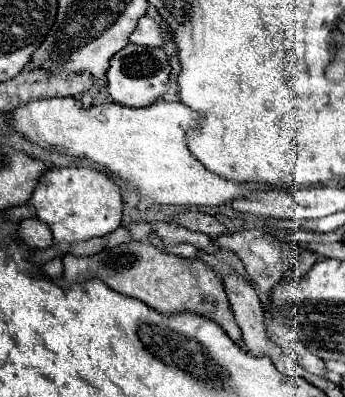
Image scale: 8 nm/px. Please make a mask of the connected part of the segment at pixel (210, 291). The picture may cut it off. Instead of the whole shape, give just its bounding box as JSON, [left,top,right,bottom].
[63,240,241,342]

